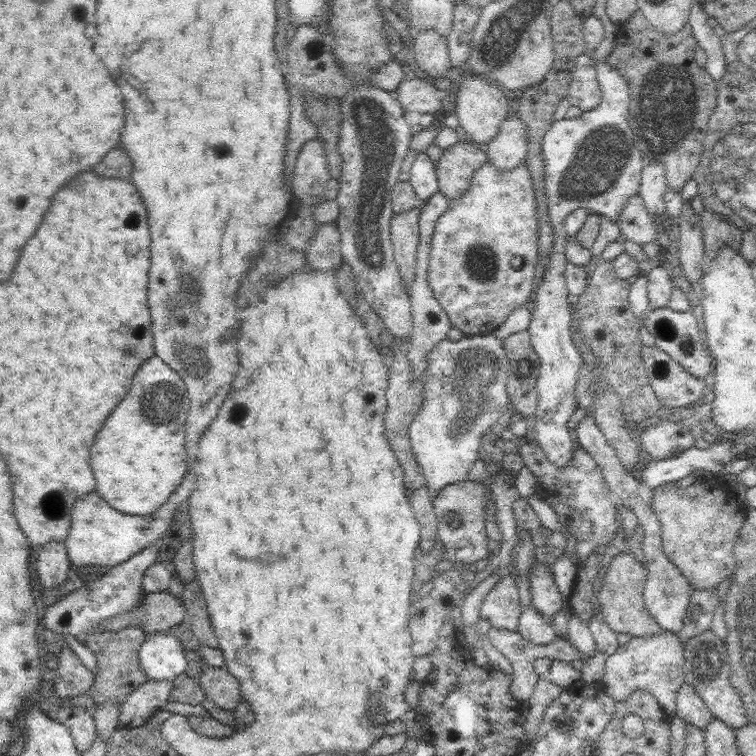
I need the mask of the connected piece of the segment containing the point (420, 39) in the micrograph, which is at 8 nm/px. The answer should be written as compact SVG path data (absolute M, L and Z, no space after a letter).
M433 28L413 32L413 46L409 48L411 48L411 62L431 78L441 78L451 68L447 58L449 54L447 40Z

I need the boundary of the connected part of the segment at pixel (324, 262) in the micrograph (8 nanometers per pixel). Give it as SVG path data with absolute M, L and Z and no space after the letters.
M335 222L331 224L317 224L317 234L305 250L307 268L319 272L337 272L343 264L341 250L339 250L339 228Z

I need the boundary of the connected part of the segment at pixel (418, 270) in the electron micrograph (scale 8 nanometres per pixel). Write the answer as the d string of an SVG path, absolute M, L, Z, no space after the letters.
M435 192L427 202L421 204L421 214L419 214L419 246L417 246L417 262L415 262L415 278L413 284L409 288L409 300L411 300L411 316L413 316L413 334L411 340L407 340L403 352L407 354L409 362L411 362L411 376L413 380L423 378L423 372L427 368L427 354L447 338L447 332L453 328L453 324L449 322L449 316L445 314L445 310L439 306L437 298L433 296L431 288L427 286L427 268L429 268L429 246L431 246L431 238L435 232L435 224L437 218L441 218L441 214L447 210L447 200L445 196L441 196L439 192Z

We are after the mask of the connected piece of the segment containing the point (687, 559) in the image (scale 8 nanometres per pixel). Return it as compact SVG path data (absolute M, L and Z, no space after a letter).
M667 482L667 484L657 486L655 494L651 496L653 504L649 506L661 524L663 552L665 552L667 560L671 564L675 564L679 568L679 572L687 578L687 582L693 590L713 590L713 588L717 588L719 582L727 580L733 574L733 568L735 568L733 542L743 526L743 520L745 520L745 510L743 510L745 504L743 504L743 500L727 498L721 486L713 486L709 482L695 484L695 486L685 488L685 490L679 490L673 484L675 482Z

